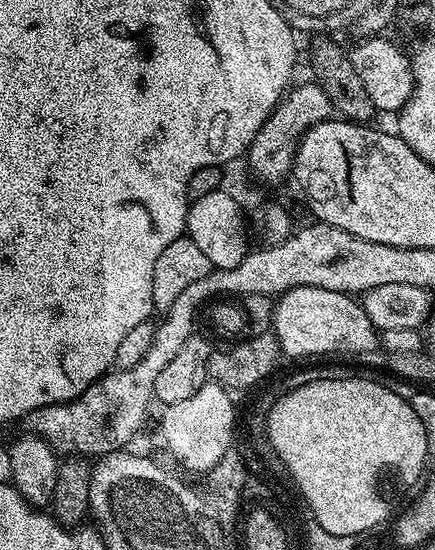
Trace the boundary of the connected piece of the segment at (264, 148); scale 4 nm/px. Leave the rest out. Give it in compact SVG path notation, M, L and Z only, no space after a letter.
M308 79L305 85L293 84L281 97L274 111L262 123L258 135L250 143L246 154L246 162L252 168L252 173L260 181L280 181L292 172L292 164L296 158L296 148L302 135L310 127L329 120L334 110L330 99L315 80Z

